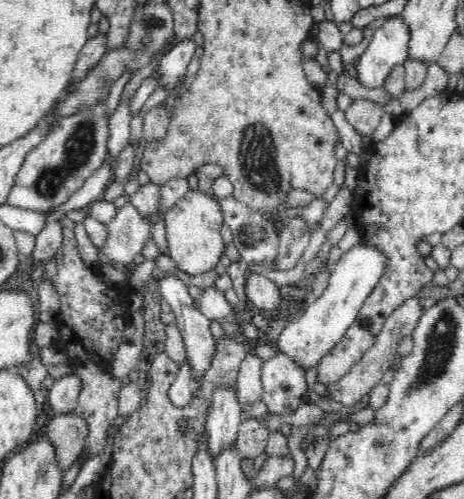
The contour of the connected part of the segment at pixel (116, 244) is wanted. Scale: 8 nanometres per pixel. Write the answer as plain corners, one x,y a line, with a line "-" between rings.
130,203
117,209
107,230
109,237
100,248
103,262
132,263
152,239
152,223

